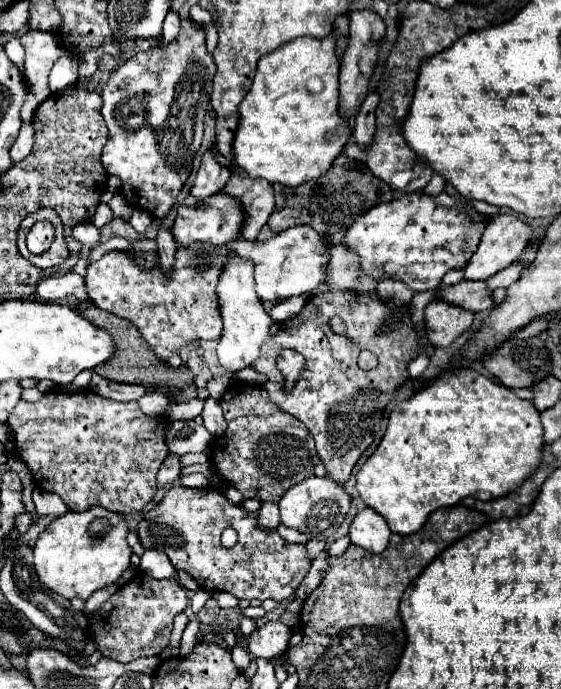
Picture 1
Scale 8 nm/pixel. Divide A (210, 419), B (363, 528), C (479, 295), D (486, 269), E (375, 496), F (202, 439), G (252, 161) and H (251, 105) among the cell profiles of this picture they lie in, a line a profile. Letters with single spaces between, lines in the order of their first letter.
A
B
C
D
E
F
G H

